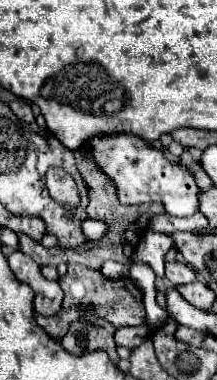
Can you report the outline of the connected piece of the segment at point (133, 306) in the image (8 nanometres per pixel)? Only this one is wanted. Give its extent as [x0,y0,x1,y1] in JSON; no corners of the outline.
[36,263,146,339]

